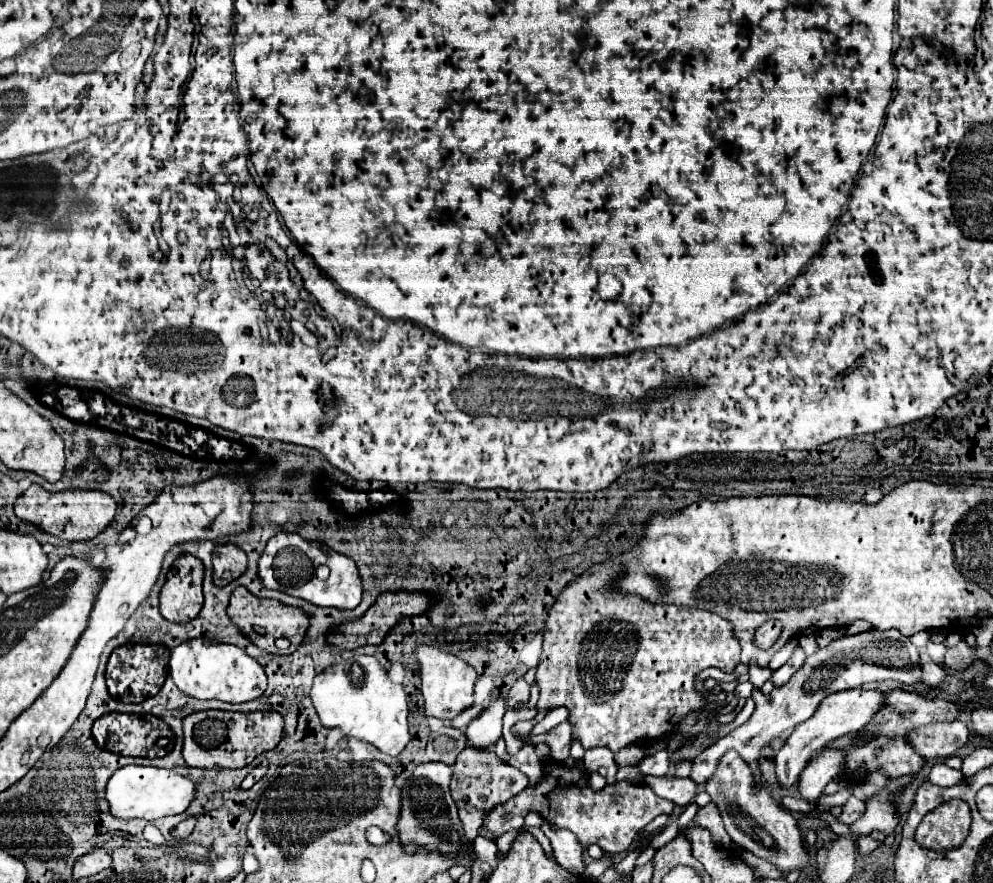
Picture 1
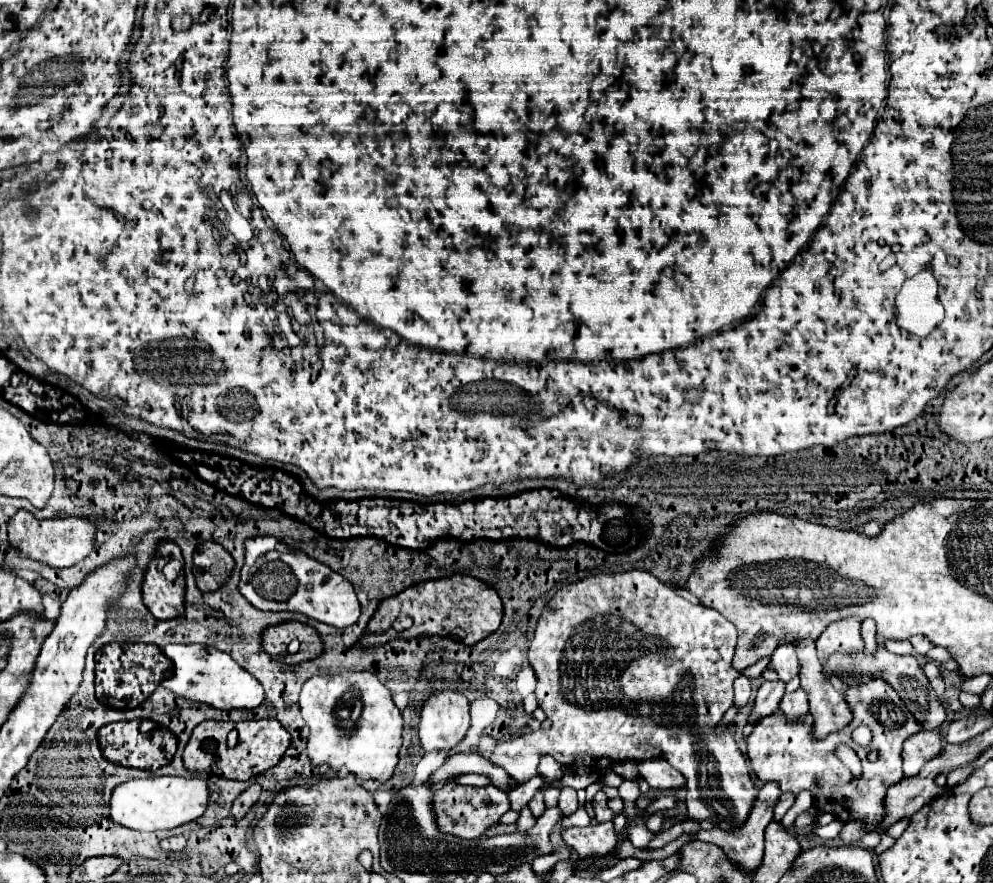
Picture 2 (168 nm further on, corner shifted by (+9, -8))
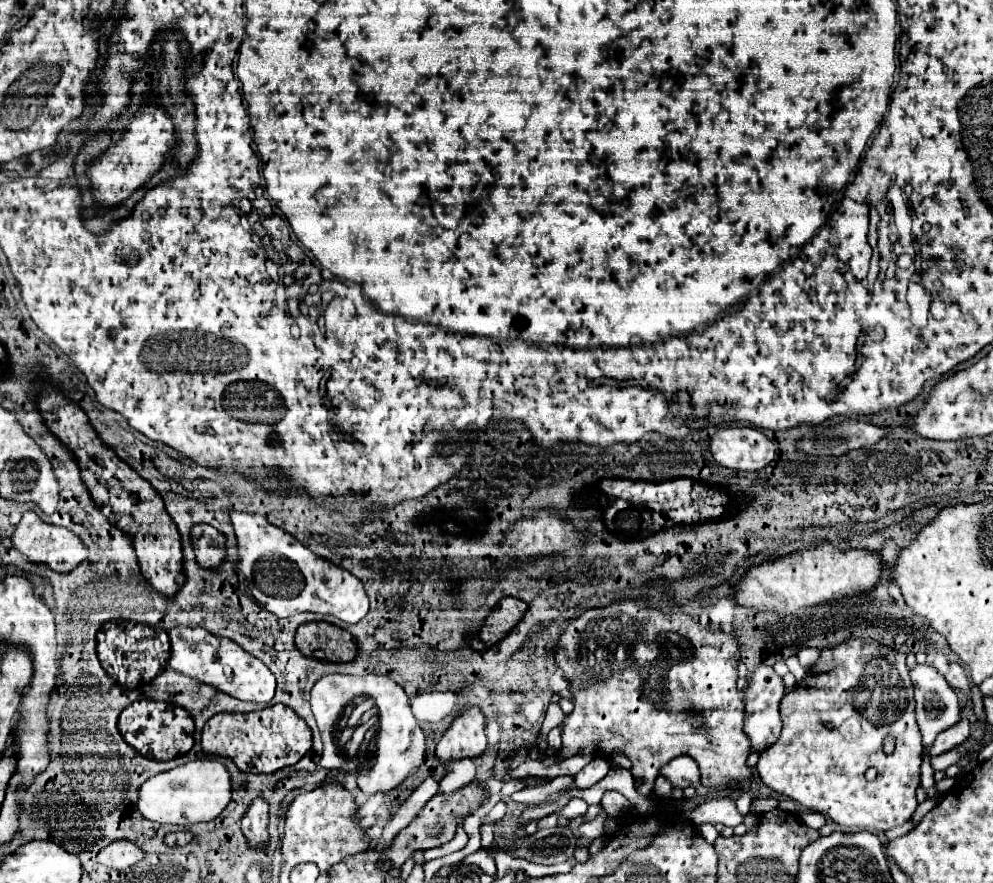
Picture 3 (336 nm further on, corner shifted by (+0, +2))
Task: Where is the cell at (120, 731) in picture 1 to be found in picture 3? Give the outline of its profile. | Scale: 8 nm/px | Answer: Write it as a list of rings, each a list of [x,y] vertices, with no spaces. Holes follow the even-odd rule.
[[[137,701],[123,709],[117,721],[119,733],[131,745],[137,753],[143,757],[155,759],[155,761],[169,761],[179,755],[185,755],[193,747],[193,719],[183,707],[177,707],[173,703],[163,703],[163,701]]]

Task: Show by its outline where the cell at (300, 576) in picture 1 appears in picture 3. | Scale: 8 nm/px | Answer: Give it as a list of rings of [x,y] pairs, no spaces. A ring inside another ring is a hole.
[[[231,513],[231,523],[239,543],[239,585],[243,591],[277,617],[289,617],[301,611],[333,615],[345,623],[361,621],[369,611],[369,599],[361,579],[347,569],[317,557],[293,535],[269,523],[261,515]]]

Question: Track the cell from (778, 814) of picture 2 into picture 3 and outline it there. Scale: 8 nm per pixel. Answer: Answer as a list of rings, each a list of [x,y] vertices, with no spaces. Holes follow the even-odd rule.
[[[769,797],[769,799],[757,799],[757,801],[753,801],[751,811],[767,813],[767,811],[771,811],[771,809],[777,809],[777,807],[779,807],[779,801],[773,799],[773,797]]]

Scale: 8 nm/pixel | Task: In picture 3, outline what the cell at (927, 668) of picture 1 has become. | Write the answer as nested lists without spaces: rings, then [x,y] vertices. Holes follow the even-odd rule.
[[[949,663],[949,671],[947,671],[945,679],[947,679],[947,683],[949,683],[953,689],[961,689],[961,691],[969,693],[969,683],[971,683],[971,679],[967,677],[965,669],[963,669],[959,663]]]

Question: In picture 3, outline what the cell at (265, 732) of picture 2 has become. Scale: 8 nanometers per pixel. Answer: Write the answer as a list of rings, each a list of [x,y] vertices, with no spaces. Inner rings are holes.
[[[271,705],[255,713],[213,715],[201,731],[201,747],[209,755],[229,757],[245,773],[273,773],[295,765],[311,749],[311,729],[287,705]]]

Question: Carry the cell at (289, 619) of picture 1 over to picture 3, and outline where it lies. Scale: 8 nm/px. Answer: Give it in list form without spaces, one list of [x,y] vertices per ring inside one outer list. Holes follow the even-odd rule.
[[[327,621],[303,623],[295,633],[295,647],[305,657],[313,657],[313,651],[321,649],[327,661],[351,661],[357,649],[355,639],[347,631]]]

